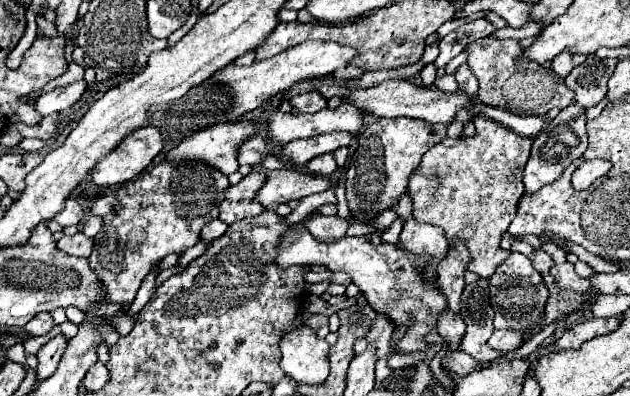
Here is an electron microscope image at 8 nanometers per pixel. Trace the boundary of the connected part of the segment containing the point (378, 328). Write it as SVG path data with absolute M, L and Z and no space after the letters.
M376 312L374 322L370 326L370 334L366 334L366 340L370 344L376 344L378 358L388 354L388 342L390 342L392 332L394 332L394 322L390 322L390 318L386 318L386 314Z

